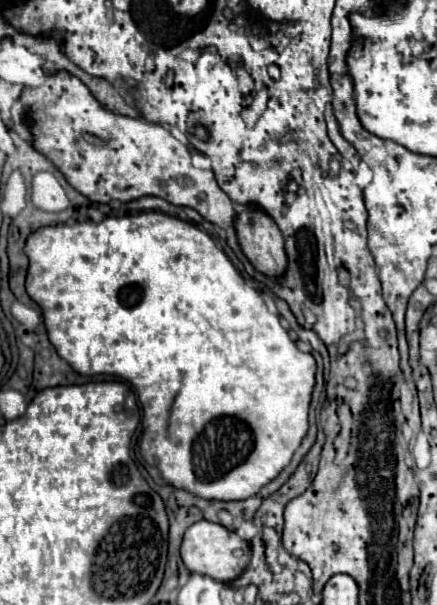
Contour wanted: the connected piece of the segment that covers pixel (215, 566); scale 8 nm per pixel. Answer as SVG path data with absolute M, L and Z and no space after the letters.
M203 519L203 521L193 523L185 531L183 543L181 543L181 559L191 573L207 575L215 581L227 583L227 581L233 581L235 577L239 577L247 569L249 559L251 559L251 547L247 545L247 541L237 537L233 531L225 529L223 525Z

